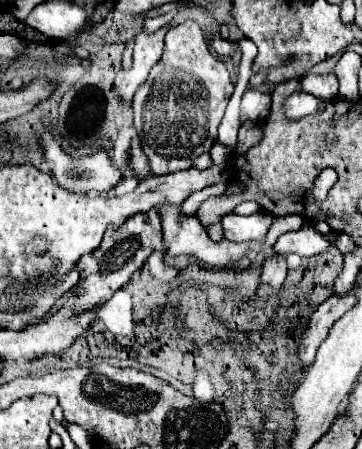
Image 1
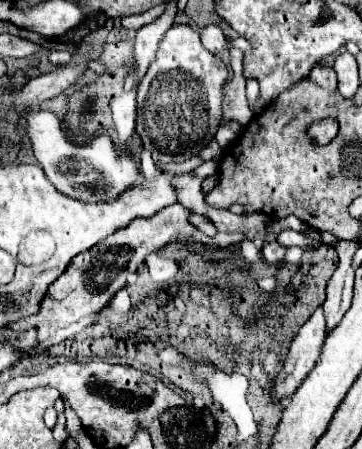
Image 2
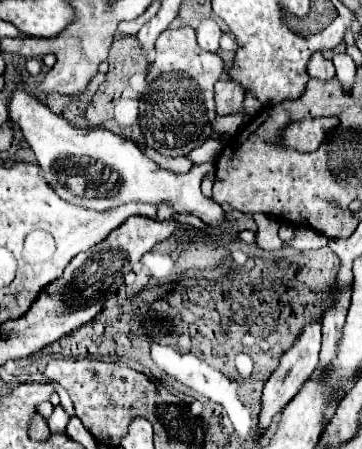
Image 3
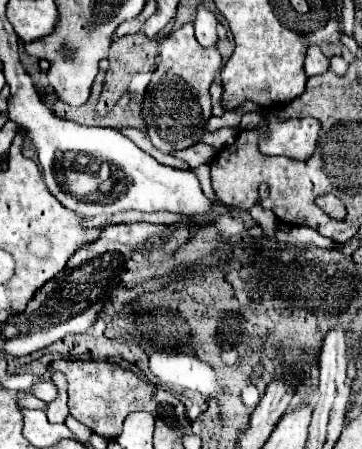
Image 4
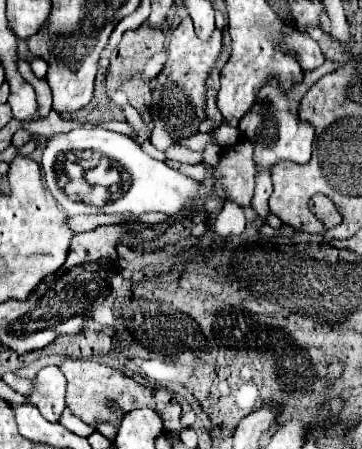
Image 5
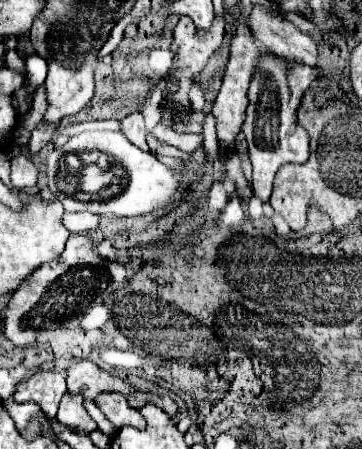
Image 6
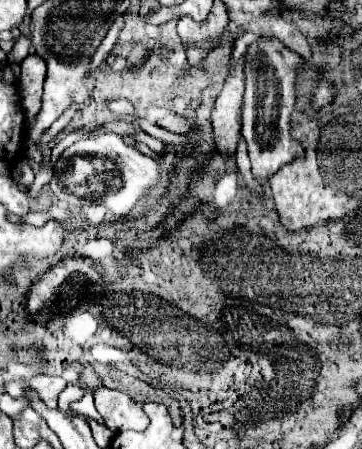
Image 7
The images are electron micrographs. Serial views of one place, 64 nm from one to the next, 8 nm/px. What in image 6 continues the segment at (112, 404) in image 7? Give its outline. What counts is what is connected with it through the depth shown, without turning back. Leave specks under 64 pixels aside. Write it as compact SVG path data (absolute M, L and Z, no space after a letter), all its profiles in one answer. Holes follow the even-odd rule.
M106 392L96 398L96 406L106 414L106 418L116 426L122 428L124 424L132 424L136 428L144 428L144 418L138 410L130 408L122 394Z

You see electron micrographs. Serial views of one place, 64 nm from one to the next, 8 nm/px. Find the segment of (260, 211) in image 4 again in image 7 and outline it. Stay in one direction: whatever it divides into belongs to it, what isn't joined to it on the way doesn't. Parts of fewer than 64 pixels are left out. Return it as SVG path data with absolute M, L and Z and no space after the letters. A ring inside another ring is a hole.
M276 38L256 40L248 50L242 136L246 138L248 154L252 160L252 176L260 186L270 176L274 176L280 166L304 158L304 146L290 134L290 116L296 104L296 80L304 68L304 60L284 48Z

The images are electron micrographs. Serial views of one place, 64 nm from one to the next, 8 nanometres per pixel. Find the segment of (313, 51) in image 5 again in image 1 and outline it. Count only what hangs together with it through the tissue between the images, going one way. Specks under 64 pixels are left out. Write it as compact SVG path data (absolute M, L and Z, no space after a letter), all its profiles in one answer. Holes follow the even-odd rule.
M306 74L300 78L300 84L304 92L320 96L322 100L338 98L338 80L332 74Z

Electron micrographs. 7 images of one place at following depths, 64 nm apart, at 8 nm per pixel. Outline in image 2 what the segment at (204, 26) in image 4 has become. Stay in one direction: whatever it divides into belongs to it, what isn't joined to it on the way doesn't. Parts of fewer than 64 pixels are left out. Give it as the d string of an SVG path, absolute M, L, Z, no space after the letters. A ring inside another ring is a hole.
M206 26L206 28L202 28L200 38L202 38L204 48L210 50L212 54L218 54L218 52L226 50L226 38L224 38L224 34L222 34L222 30L218 26Z

